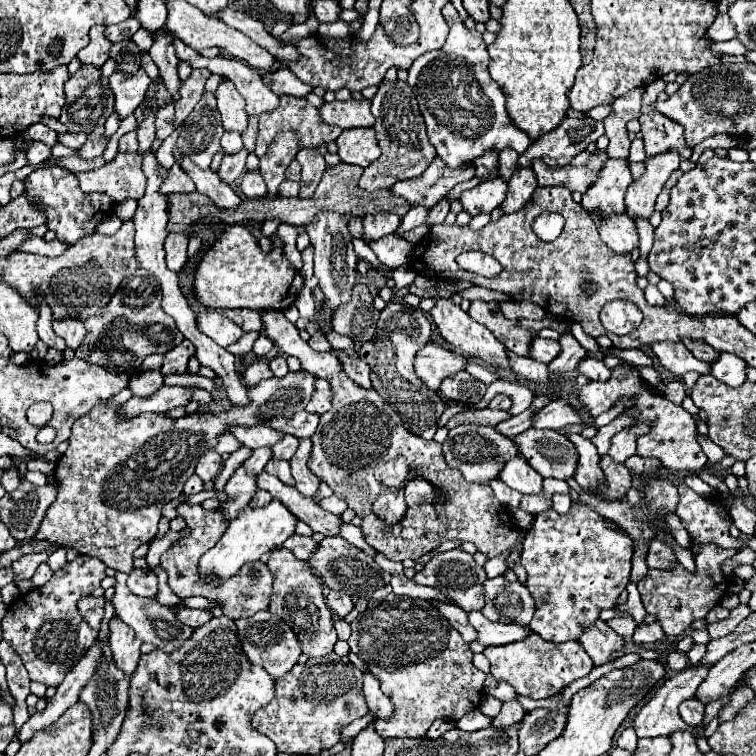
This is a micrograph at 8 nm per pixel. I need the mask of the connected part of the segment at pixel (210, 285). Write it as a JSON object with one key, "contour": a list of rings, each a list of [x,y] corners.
{"contour":[[[235,224],[213,244],[203,256],[195,274],[195,294],[203,306],[211,308],[253,308],[253,310],[285,310],[297,298],[303,288],[301,274],[283,256],[281,242],[273,238],[275,250],[271,254],[261,252],[259,242],[247,226]]]}

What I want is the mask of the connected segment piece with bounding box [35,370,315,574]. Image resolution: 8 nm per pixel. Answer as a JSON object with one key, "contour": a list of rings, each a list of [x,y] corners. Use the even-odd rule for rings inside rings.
{"contour":[[[299,370],[289,372],[285,378],[267,378],[261,380],[255,386],[247,388],[247,394],[251,398],[245,406],[229,406],[223,412],[193,412],[181,418],[169,418],[165,414],[141,414],[137,418],[117,422],[117,408],[109,406],[107,402],[99,402],[91,412],[77,418],[71,428],[69,448],[67,452],[57,460],[55,468],[55,480],[57,480],[57,500],[49,506],[45,520],[41,522],[39,532],[35,534],[37,540],[51,540],[55,544],[63,544],[69,548],[75,548],[79,554],[95,556],[103,560],[109,568],[115,568],[119,572],[131,572],[133,568],[133,552],[143,544],[155,538],[157,524],[161,520],[161,508],[163,504],[175,500],[185,480],[195,472],[197,458],[205,454],[205,450],[211,450],[217,446],[219,436],[229,432],[229,426],[259,426],[265,424],[269,418],[283,416],[291,418],[295,412],[305,410],[305,406],[311,400],[315,386],[313,386],[313,374]]]}

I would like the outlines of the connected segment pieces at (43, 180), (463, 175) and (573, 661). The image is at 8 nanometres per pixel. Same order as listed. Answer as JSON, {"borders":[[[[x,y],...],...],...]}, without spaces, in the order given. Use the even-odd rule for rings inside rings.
{"borders":[[[[47,166],[31,172],[25,190],[31,198],[41,200],[43,212],[47,214],[49,230],[55,230],[57,238],[69,244],[75,244],[79,238],[91,236],[95,232],[95,226],[105,218],[105,214],[111,208],[111,200],[105,194],[85,194],[79,188],[77,176],[61,166]],[[99,212],[101,216],[97,216]]],[[[435,158],[433,164],[421,176],[397,182],[397,186],[391,188],[391,192],[405,198],[411,206],[433,208],[455,184],[473,178],[473,174],[475,174],[473,166],[465,170],[449,170],[441,162],[441,158]]],[[[537,632],[529,634],[529,638],[523,638],[521,642],[511,642],[509,646],[489,646],[483,650],[483,654],[491,662],[491,676],[495,680],[503,680],[511,684],[517,694],[535,700],[549,698],[561,692],[567,684],[587,676],[593,670],[593,662],[589,654],[583,650],[583,646],[577,640],[565,644],[553,644],[541,640]]]]}

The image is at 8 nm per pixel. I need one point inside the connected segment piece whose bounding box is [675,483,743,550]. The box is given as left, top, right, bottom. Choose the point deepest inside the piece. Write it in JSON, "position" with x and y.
{"position":[699,515]}

